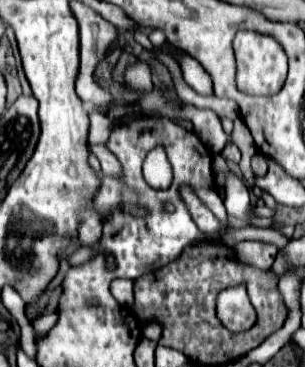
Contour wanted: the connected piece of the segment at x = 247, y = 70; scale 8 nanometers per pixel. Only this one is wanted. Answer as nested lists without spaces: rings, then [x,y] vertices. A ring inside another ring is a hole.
[[[251,31],[237,33],[235,41],[235,57],[237,57],[237,87],[249,95],[273,95],[277,93],[287,77],[287,55],[281,45],[271,37],[259,37]]]

